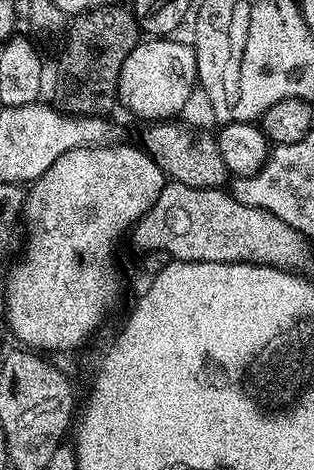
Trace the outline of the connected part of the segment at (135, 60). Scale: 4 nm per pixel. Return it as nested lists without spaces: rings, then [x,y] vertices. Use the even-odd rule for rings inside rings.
[[[145,38],[137,43],[135,50],[127,54],[123,70],[119,74],[117,98],[120,107],[142,116],[145,122],[160,122],[180,117],[181,111],[198,87],[197,49],[192,43],[185,44],[178,38]]]

